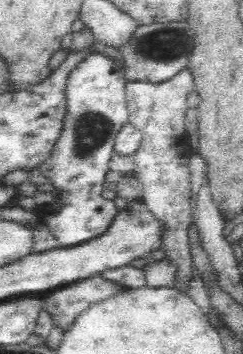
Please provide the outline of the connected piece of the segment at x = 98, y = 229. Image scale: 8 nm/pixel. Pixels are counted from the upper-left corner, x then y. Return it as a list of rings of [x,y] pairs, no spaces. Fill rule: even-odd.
[[[92,50],[65,78],[63,123],[47,155],[35,167],[51,183],[55,193],[55,199],[41,204],[35,213],[55,237],[57,248],[89,243],[105,235],[118,220],[120,209],[114,200],[103,197],[103,183],[114,156],[117,135],[129,122],[126,83],[114,60]]]

